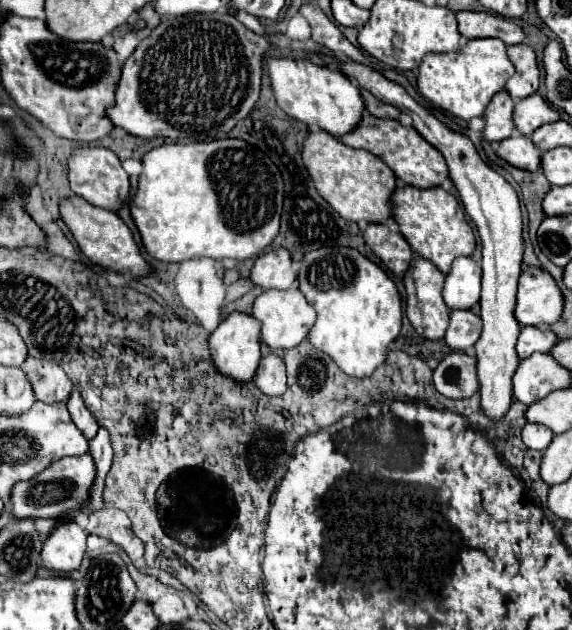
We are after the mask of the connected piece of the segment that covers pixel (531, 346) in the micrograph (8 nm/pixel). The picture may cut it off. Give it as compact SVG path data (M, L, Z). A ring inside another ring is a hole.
M522 327L516 343L516 353L520 359L526 359L532 353L550 353L556 343L556 333L548 327Z

